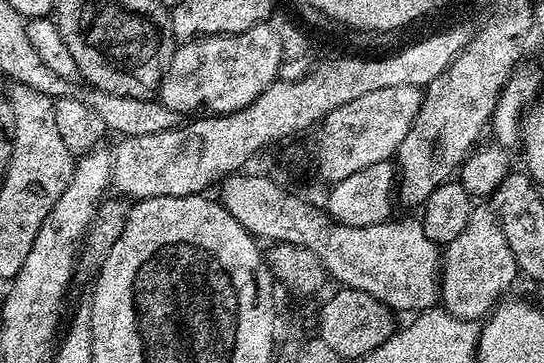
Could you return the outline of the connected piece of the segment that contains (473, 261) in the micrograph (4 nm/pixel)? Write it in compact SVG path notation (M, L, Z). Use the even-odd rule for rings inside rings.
M476 207L468 215L468 223L452 243L445 246L440 274L440 301L447 313L453 317L462 317L465 321L475 321L487 316L503 300L514 280L519 280L518 260L504 237L502 222L494 216L493 208Z

